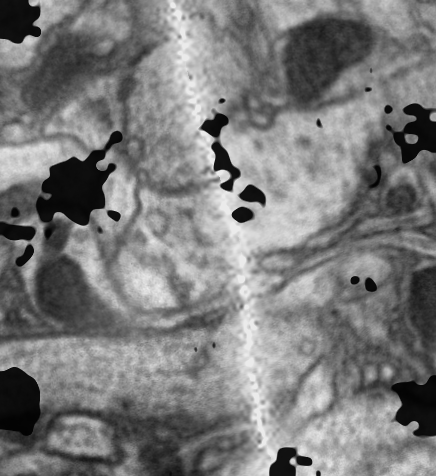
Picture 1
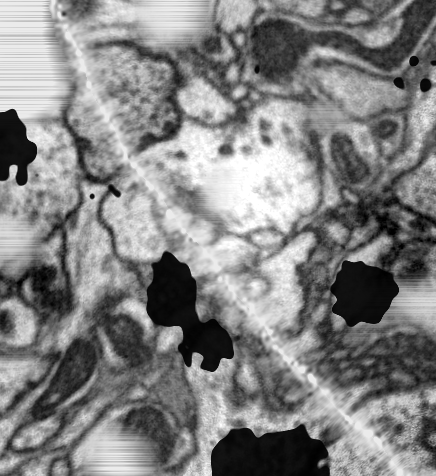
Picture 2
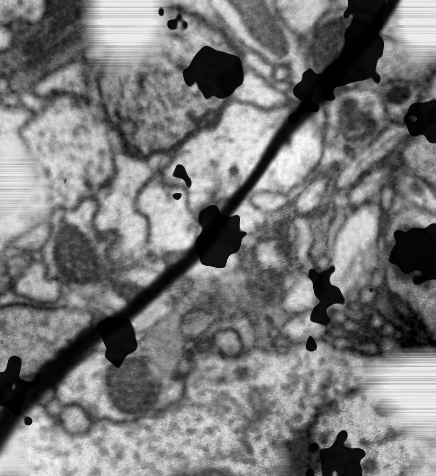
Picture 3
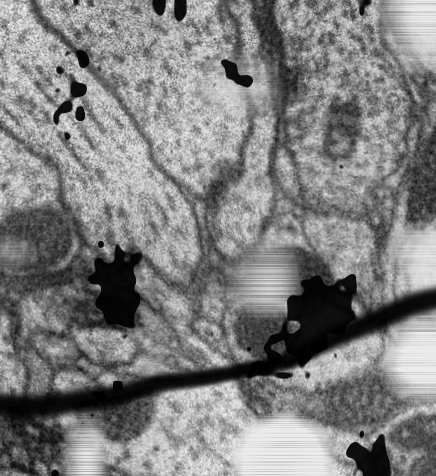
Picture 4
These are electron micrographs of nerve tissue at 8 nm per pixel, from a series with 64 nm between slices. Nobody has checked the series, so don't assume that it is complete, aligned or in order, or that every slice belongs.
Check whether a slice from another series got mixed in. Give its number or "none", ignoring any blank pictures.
4

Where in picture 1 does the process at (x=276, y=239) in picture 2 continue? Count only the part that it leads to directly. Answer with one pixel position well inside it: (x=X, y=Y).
(x=283, y=262)

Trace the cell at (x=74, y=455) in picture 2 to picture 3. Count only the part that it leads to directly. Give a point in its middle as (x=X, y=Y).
(x=111, y=386)

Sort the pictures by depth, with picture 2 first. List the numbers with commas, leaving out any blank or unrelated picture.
2, 3, 1

